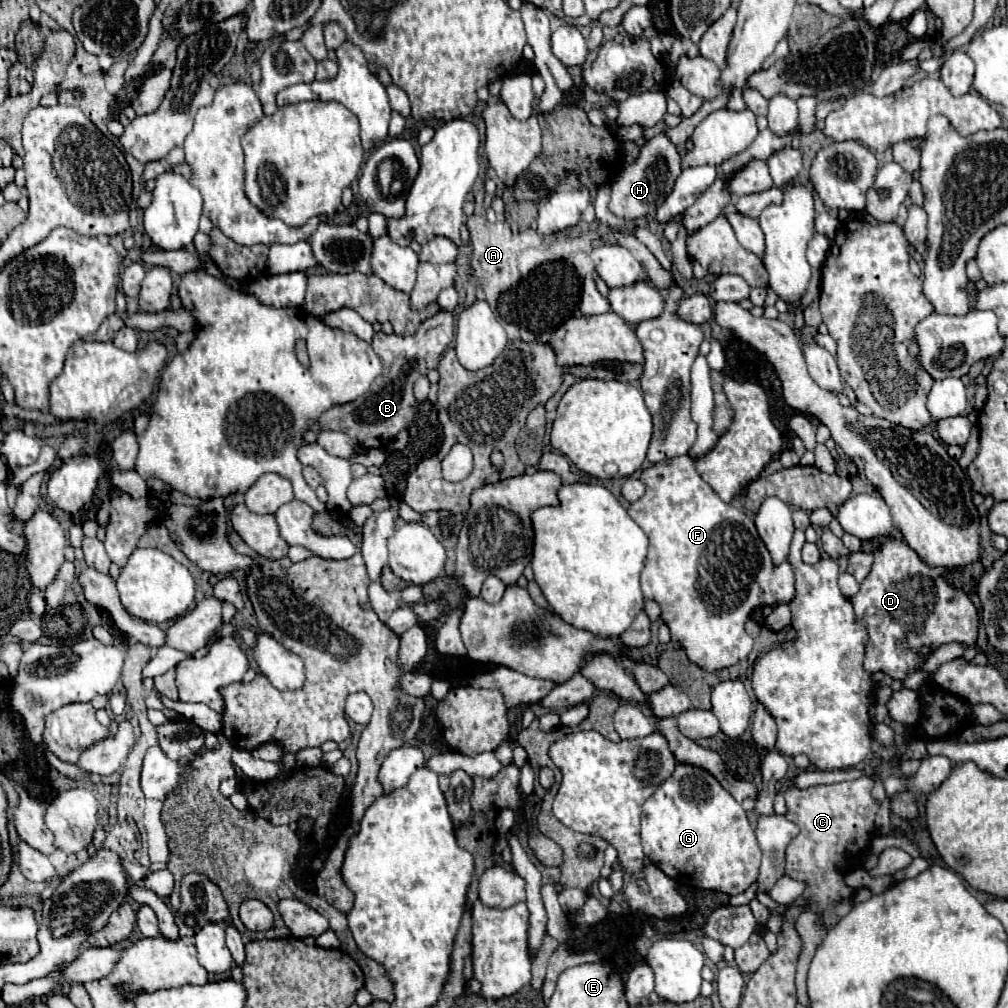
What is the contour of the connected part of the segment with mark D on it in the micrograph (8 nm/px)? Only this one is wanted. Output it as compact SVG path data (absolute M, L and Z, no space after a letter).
M895 537L885 539L885 543L873 553L873 557L875 561L871 573L861 583L859 593L851 597L855 617L867 629L865 659L863 659L865 673L871 675L875 671L883 671L891 679L903 679L915 671L915 665L923 663L923 659L915 653L915 649L919 649L921 645L931 645L935 649L953 641L965 643L969 647L975 645L977 629L979 629L977 611L971 599L967 597L967 593L949 581L949 577L955 573L953 569L929 567L903 539L895 539Z

